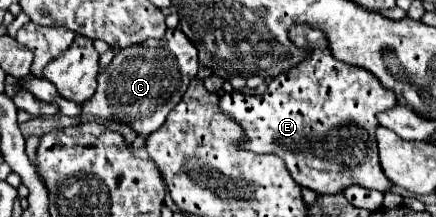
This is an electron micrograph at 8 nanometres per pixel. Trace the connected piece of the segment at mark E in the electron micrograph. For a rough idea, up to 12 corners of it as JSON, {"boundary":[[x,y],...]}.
{"boundary":[[322,31],[263,95],[223,93],[297,185],[385,193],[375,115],[397,103],[373,73],[333,59]]}

